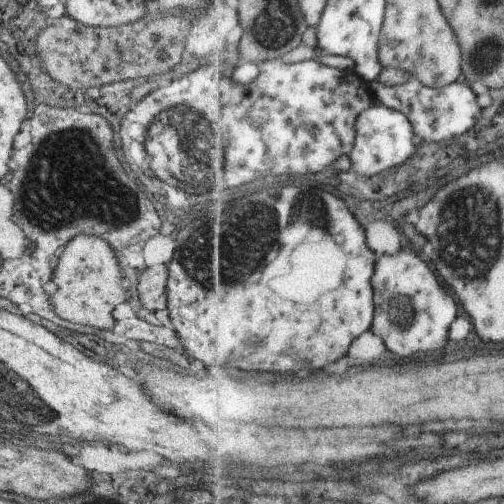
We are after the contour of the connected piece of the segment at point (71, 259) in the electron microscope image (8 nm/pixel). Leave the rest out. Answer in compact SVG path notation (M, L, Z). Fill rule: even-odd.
M88 234L76 236L62 248L59 263L52 274L52 281L57 286L51 297L56 314L70 322L110 330L114 326L112 310L128 300L128 292L121 285L122 278L117 254L109 242Z

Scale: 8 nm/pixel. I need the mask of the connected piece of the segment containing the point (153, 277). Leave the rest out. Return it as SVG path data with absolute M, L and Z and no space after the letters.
M164 266L145 267L139 274L137 289L139 301L148 310L162 310L166 308L166 278L168 268Z

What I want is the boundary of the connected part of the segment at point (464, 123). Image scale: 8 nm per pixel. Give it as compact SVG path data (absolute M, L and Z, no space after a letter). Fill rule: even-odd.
M420 80L402 83L402 86L387 86L382 82L371 83L380 104L403 112L414 125L418 138L426 142L442 142L467 133L481 121L485 109L478 104L478 96L468 84L451 84L444 88L425 86Z

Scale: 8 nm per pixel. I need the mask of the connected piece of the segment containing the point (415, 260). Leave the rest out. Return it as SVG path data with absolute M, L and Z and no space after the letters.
M406 248L394 256L384 255L377 262L378 272L374 276L374 288L376 290L376 306L378 318L375 318L373 331L380 335L386 344L390 346L390 352L396 352L400 356L414 356L420 352L434 352L448 346L450 340L450 328L454 320L460 316L460 306L454 300L454 296L442 286L440 278L434 274L434 270L420 258L412 248Z

